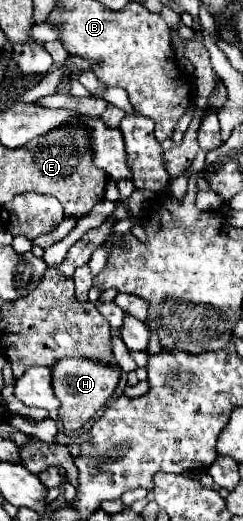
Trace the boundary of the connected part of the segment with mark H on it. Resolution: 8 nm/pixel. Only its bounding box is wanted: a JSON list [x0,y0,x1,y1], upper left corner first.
[52,357,120,431]

